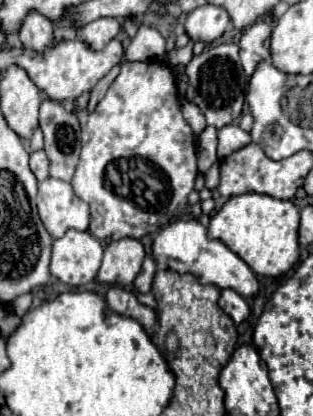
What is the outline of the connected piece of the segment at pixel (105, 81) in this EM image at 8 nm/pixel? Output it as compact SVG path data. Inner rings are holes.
M117 64L105 78L101 78L99 82L97 82L97 86L93 88L93 92L91 92L91 100L89 100L89 108L93 108L95 104L97 104L97 100L101 100L101 96L107 92L107 88L109 88L109 84L115 80L115 76L119 74L119 70L121 70L121 64Z

